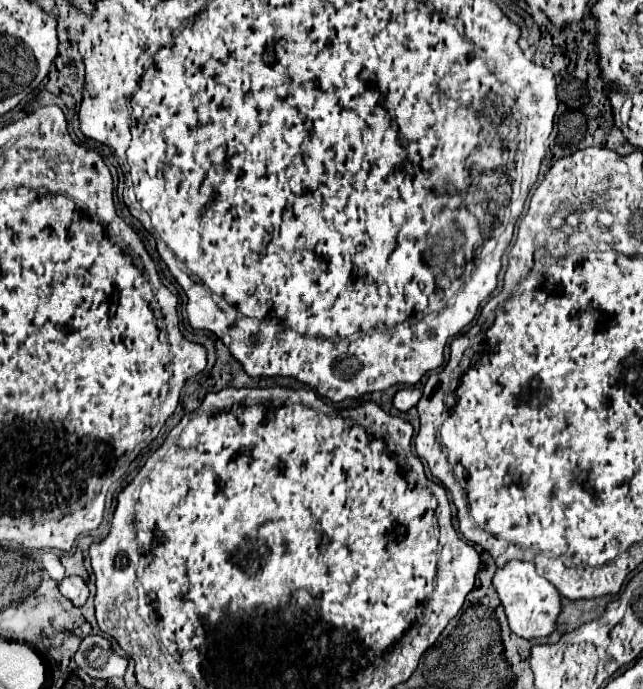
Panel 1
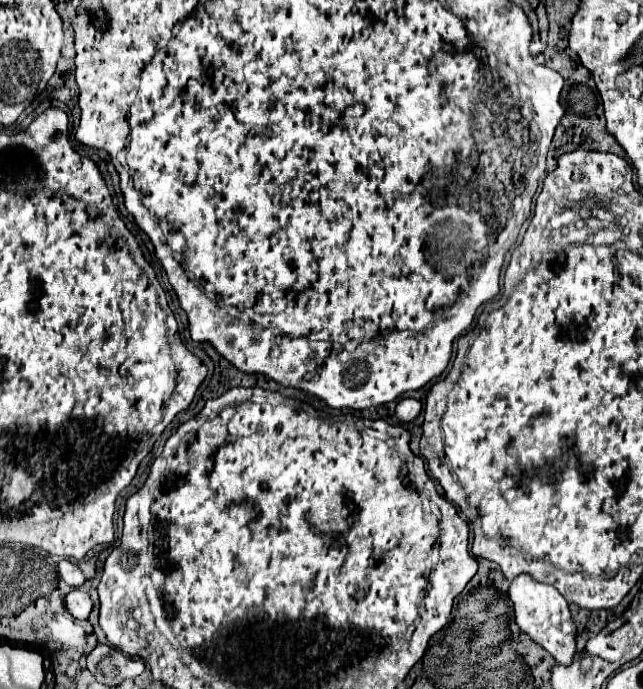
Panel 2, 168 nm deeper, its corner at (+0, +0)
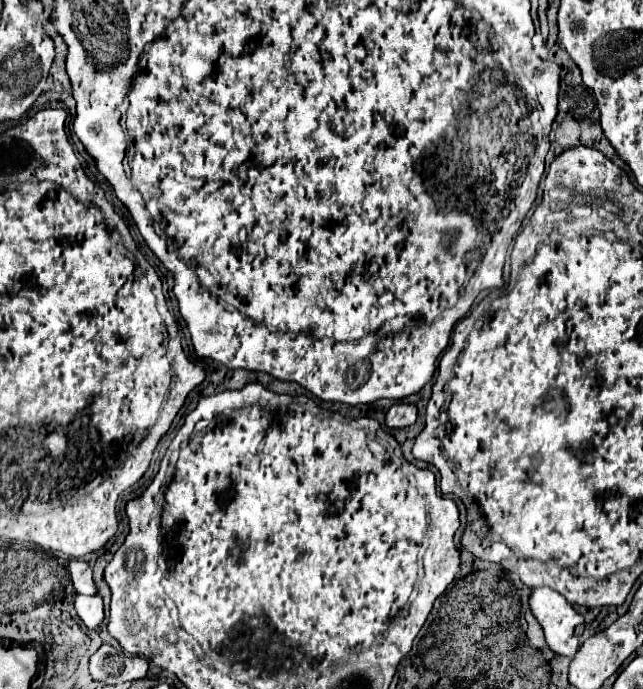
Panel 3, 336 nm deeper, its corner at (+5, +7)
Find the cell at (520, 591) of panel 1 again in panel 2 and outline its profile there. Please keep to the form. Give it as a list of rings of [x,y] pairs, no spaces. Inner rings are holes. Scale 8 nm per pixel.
[[[520,575],[510,583],[508,597],[514,603],[518,627],[528,637],[532,637],[538,645],[542,645],[556,659],[556,663],[560,663],[560,665],[572,663],[572,659],[576,655],[576,633],[578,633],[578,629],[576,629],[576,623],[572,621],[568,601],[560,595],[560,591],[552,585],[538,583],[534,579],[530,579],[528,575]]]

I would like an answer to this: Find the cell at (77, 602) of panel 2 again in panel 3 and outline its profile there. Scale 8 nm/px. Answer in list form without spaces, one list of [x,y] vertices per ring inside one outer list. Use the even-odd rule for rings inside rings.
[[[77,594],[73,606],[75,606],[77,616],[85,622],[87,628],[95,630],[103,622],[103,600],[99,594],[95,594],[95,596]]]

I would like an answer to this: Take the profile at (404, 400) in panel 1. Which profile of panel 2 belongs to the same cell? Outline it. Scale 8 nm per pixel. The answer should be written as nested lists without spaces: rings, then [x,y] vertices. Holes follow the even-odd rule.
[[[402,399],[396,405],[396,417],[402,423],[410,423],[410,421],[414,421],[420,415],[420,409],[422,409],[420,401],[416,401],[416,399]]]

